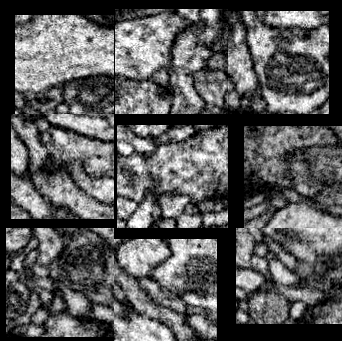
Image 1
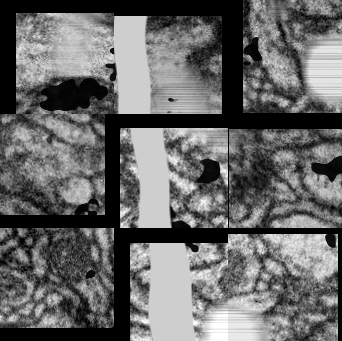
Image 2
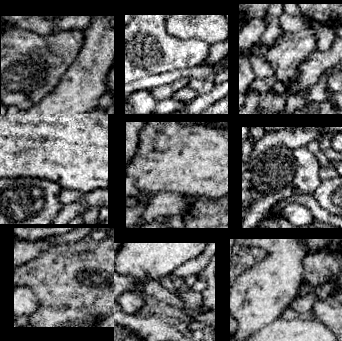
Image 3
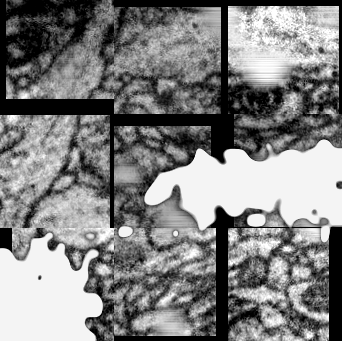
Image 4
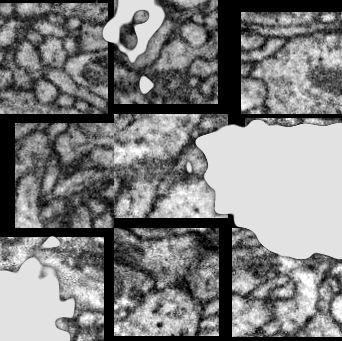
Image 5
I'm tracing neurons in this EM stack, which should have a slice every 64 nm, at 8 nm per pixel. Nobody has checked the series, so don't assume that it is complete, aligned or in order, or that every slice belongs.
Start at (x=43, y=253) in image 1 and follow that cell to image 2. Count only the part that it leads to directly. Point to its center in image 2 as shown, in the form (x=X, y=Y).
(x=39, y=257)

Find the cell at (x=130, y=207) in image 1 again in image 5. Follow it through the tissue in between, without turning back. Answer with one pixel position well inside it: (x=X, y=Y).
(x=328, y=289)

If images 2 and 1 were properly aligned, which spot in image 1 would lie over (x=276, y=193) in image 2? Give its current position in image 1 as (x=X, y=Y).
(x=267, y=188)

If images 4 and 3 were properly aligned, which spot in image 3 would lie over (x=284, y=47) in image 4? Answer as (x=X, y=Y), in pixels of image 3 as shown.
(x=55, y=153)

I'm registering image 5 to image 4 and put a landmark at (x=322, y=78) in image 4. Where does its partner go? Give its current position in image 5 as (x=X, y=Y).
(x=85, y=311)

